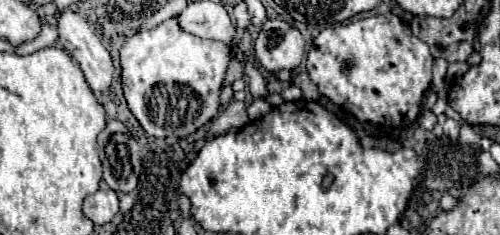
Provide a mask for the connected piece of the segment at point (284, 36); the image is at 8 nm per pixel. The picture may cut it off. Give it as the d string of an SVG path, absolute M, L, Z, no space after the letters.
M268 19L254 43L256 59L266 71L296 69L304 55L304 37L282 19Z

